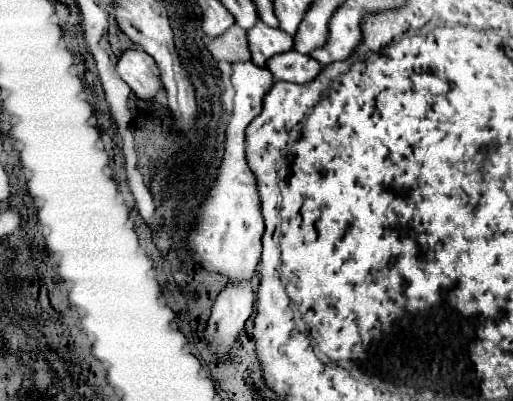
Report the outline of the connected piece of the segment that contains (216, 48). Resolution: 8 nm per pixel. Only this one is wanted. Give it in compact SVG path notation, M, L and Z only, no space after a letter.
M236 24L230 26L218 38L208 40L206 48L214 56L214 60L226 60L226 62L246 62L246 60L250 60L246 32L240 30L240 26L236 26Z

